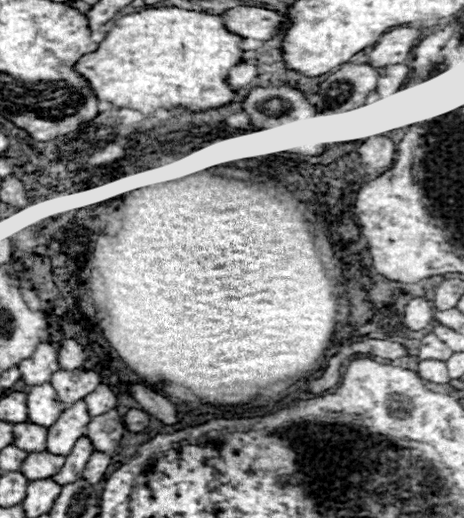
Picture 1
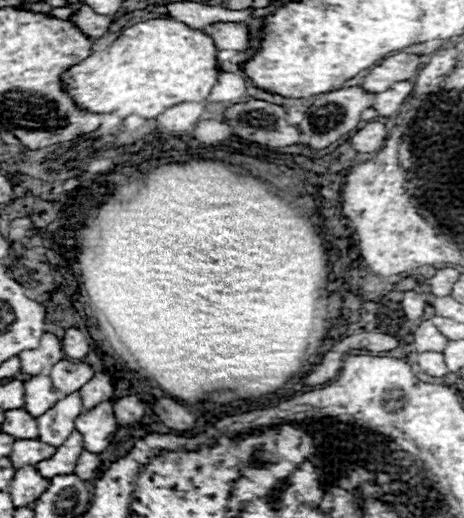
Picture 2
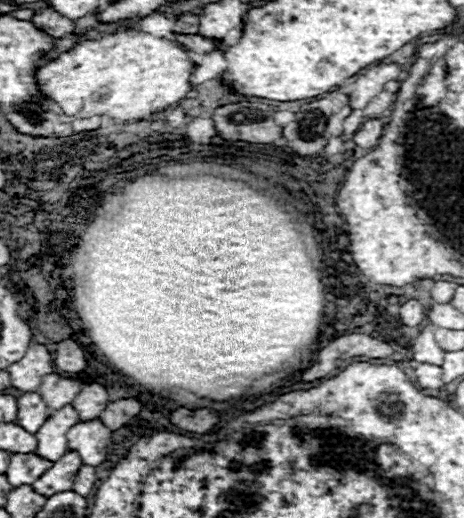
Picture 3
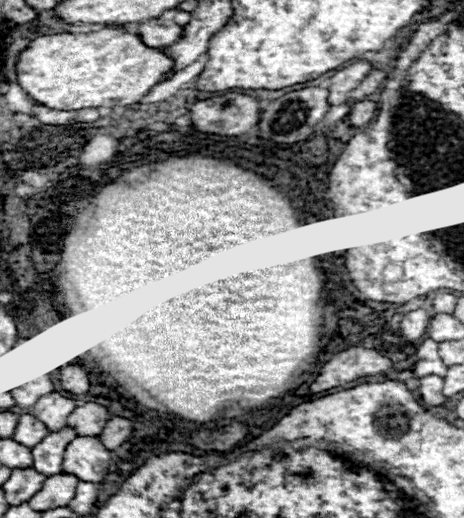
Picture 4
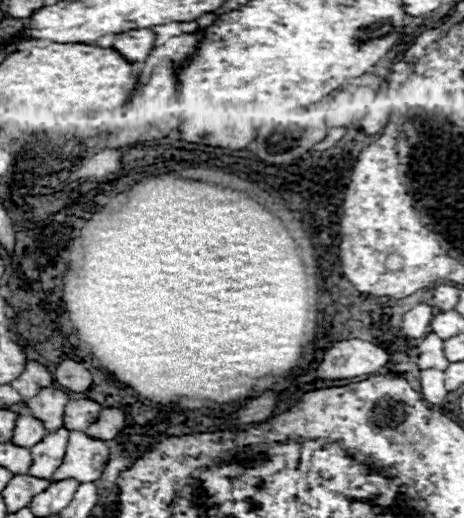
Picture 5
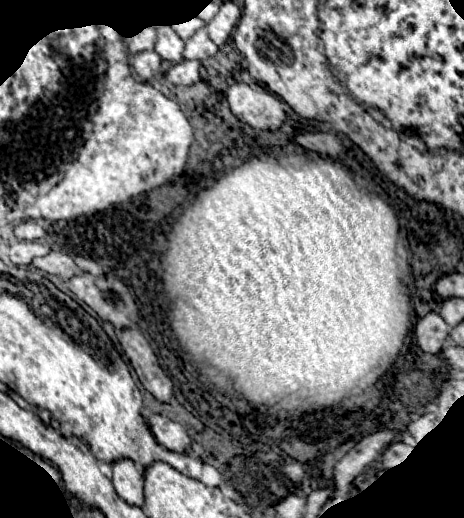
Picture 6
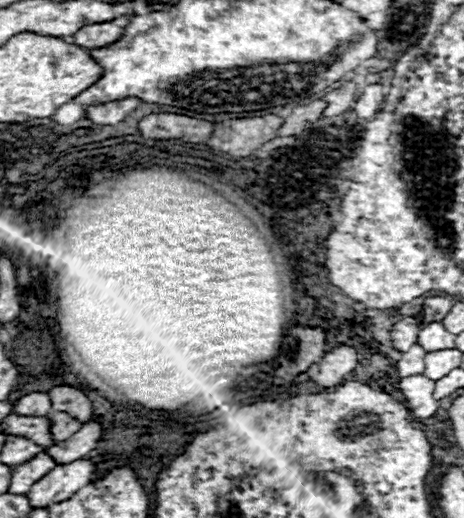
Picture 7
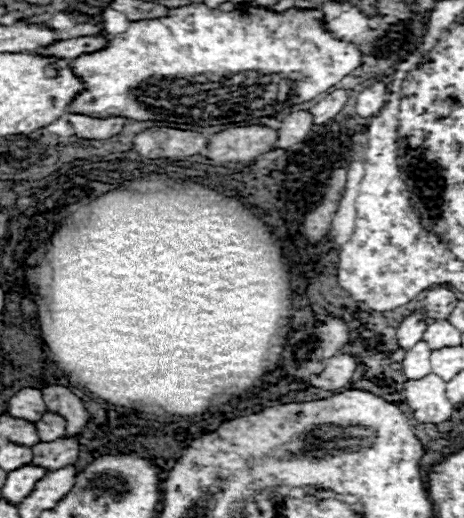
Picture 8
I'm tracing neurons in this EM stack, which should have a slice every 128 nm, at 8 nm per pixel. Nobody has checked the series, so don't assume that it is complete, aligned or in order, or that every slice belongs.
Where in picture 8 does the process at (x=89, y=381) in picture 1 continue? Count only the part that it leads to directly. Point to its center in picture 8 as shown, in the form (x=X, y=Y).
(x=14, y=430)

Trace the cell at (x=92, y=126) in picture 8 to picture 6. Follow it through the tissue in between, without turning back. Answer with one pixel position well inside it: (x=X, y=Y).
(x=166, y=432)

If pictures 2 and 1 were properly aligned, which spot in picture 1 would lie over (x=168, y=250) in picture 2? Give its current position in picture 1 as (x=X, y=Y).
(x=176, y=259)

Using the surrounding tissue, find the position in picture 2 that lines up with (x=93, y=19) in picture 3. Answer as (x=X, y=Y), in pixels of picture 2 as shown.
(x=101, y=19)

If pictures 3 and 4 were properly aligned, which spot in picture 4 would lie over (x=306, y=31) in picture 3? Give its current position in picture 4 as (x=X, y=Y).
(x=298, y=12)

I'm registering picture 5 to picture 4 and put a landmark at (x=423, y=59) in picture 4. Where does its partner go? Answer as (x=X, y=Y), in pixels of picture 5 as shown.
(x=422, y=72)

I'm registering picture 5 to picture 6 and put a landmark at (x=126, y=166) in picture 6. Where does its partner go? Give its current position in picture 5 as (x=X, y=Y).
(x=371, y=228)

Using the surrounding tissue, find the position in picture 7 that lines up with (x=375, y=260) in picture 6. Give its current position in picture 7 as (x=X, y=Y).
(x=166, y=372)

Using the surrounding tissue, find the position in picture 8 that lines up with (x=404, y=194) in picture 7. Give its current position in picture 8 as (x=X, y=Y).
(x=402, y=194)

